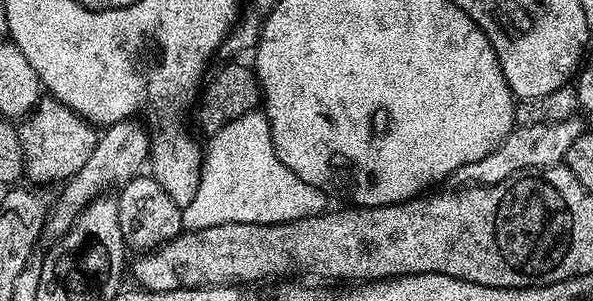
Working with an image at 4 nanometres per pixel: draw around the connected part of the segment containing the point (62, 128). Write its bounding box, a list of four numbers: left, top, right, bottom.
[19,95,97,183]

